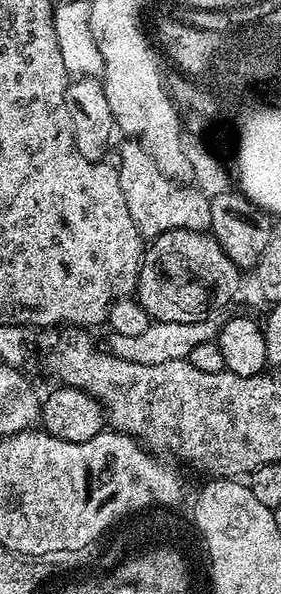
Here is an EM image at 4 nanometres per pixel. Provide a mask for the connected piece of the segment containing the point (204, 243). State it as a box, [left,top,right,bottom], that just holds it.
[135,229,241,321]

